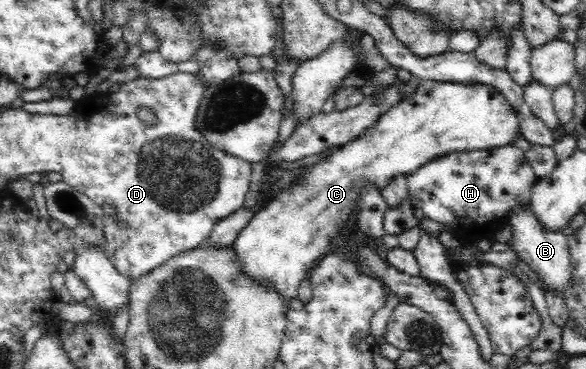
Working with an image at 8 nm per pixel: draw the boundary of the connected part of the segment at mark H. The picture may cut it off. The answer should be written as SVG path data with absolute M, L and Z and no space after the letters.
M510 145L472 152L442 153L409 172L407 189L413 206L422 217L446 225L446 232L454 232L458 240L472 244L482 238L492 239L494 233L505 225L506 214L512 206L520 202L530 203L531 188L535 182L534 173L525 162L524 152Z

